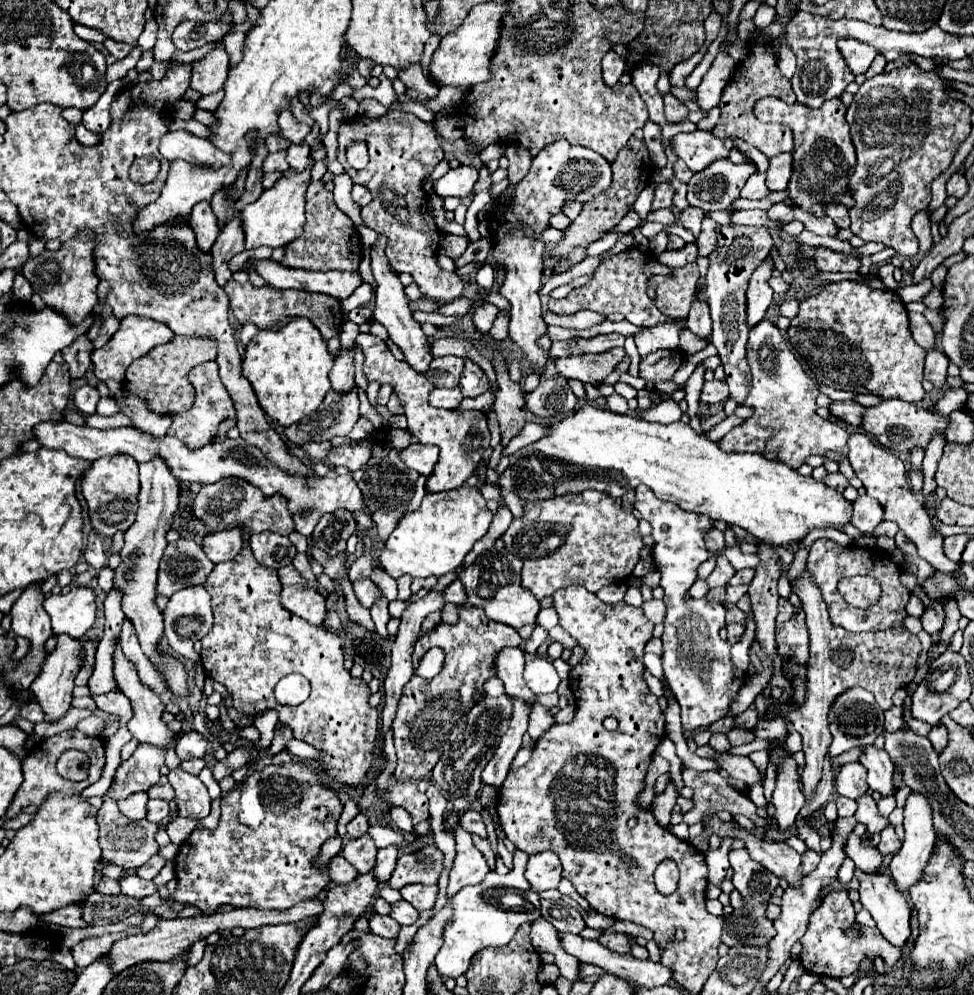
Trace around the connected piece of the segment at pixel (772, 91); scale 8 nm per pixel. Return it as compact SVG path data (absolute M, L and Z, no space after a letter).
M751 38L747 42L747 58L737 66L731 82L725 86L719 108L721 108L721 118L717 122L717 126L713 128L713 134L717 138L741 138L747 144L755 146L757 150L761 150L767 158L773 158L775 154L781 152L791 152L793 150L793 132L789 126L783 124L763 124L755 118L753 108L755 102L765 98L765 96L775 96L787 104L795 104L795 94L791 88L791 80L787 80L779 68L777 68L777 56L773 52L773 46L765 40L755 40Z

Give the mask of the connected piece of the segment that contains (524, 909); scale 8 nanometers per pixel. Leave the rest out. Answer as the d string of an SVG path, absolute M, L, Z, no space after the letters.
M517 850L515 858L513 858L513 870L507 876L493 876L493 872L489 872L483 882L479 882L475 886L465 886L459 894L455 894L455 898L453 898L455 914L453 914L451 922L447 922L447 926L445 926L443 946L435 958L437 972L443 978L457 978L457 976L465 974L471 958L479 950L483 950L487 946L505 946L513 938L515 930L521 924L539 920L539 916L541 916L539 894L531 890L529 882L523 876L527 858L529 856L525 852Z

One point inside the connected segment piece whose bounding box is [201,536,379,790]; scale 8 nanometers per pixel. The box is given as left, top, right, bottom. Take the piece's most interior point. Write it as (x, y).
(253, 643)

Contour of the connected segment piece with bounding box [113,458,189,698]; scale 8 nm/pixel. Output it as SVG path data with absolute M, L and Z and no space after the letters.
M153 458L151 462L139 464L139 478L141 478L139 510L137 510L137 518L135 518L133 526L125 532L121 564L115 570L113 584L115 584L115 588L119 588L123 592L123 612L133 622L143 652L149 656L149 660L155 666L159 666L165 672L167 684L171 686L173 694L179 698L187 698L189 696L187 672L185 672L183 664L175 658L167 658L157 652L157 642L163 636L163 614L159 612L159 608L153 602L157 596L155 594L155 578L157 578L157 570L159 570L159 560L167 546L165 534L167 534L167 530L171 530L171 522L173 522L173 516L179 506L179 488L177 488L179 482L175 482L175 478L171 478L171 472L167 470L167 466L163 466L161 458Z

